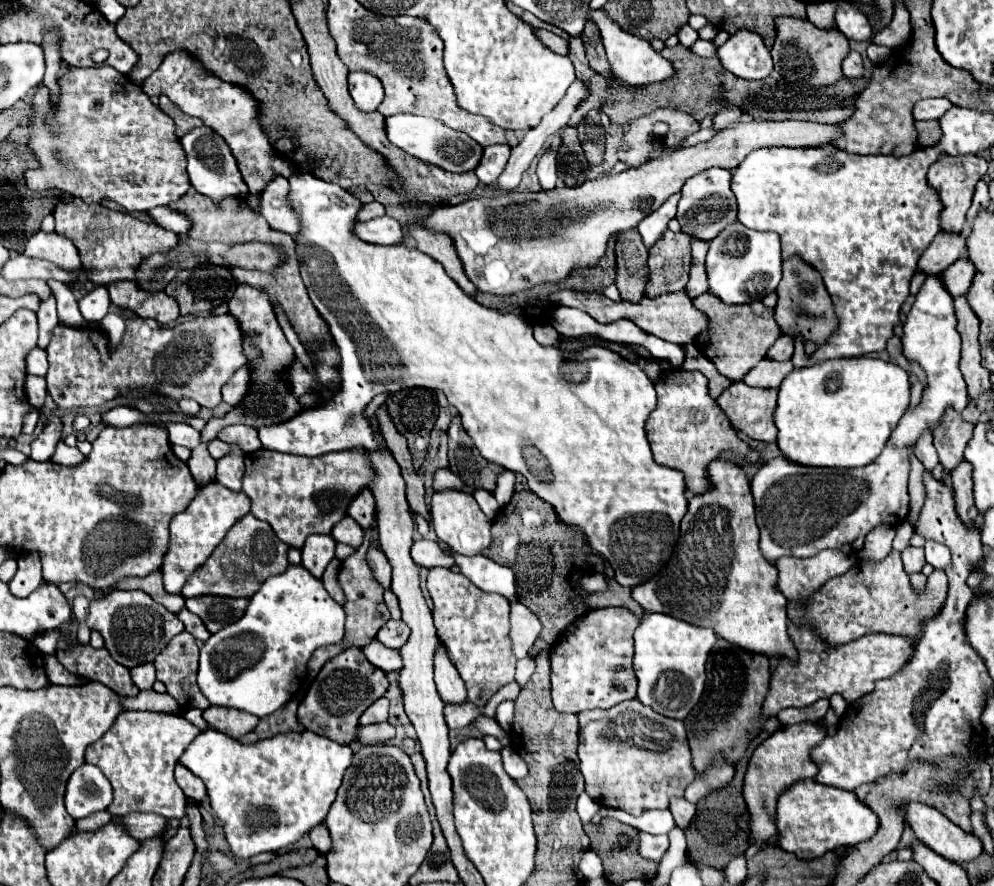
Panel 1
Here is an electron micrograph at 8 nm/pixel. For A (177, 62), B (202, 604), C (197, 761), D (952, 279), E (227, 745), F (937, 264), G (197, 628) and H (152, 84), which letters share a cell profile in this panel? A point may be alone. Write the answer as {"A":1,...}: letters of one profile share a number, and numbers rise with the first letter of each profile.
{"A":1,"B":2,"C":3,"D":4,"E":3,"F":5,"G":6,"H":1}

